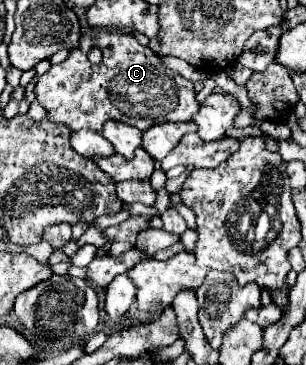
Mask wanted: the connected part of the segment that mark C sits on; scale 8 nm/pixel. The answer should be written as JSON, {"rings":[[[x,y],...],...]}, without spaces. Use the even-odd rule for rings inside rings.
{"rings":[[[92,27],[82,29],[80,49],[72,51],[64,63],[52,65],[38,79],[34,93],[36,93],[36,101],[46,109],[48,119],[52,119],[52,123],[64,123],[70,131],[88,129],[100,133],[102,125],[110,119],[146,131],[148,127],[166,121],[190,121],[192,115],[196,115],[196,111],[200,109],[192,81],[170,71],[156,53],[152,53],[148,47],[142,47],[132,35],[110,35],[110,31],[96,31]],[[94,47],[102,51],[102,61],[98,65],[92,65],[88,61],[88,53]]]}

